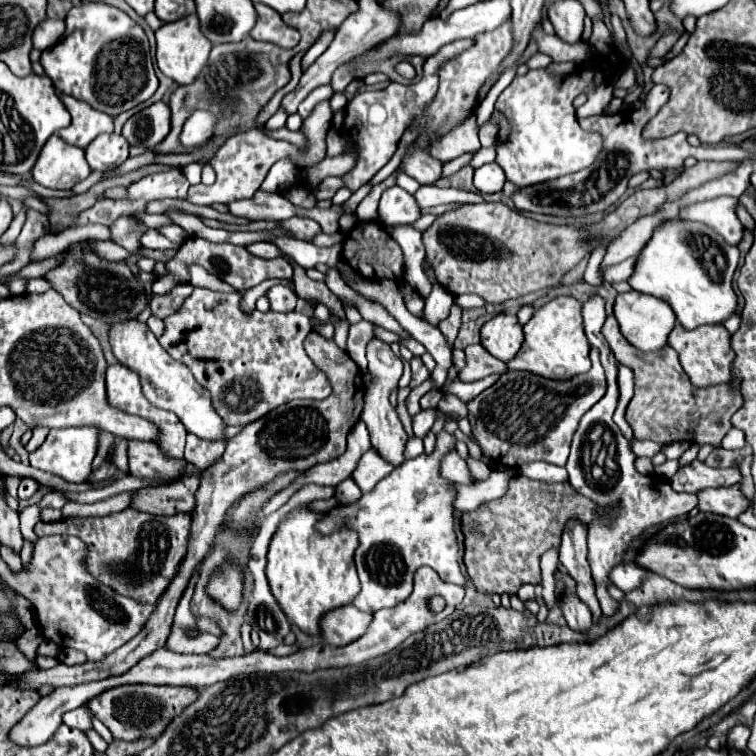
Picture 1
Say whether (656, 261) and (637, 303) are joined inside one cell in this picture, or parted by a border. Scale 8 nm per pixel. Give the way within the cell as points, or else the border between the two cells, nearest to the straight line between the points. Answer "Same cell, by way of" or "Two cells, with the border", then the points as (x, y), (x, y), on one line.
Two cells, with the border (633, 290), (651, 294), (651, 296), (660, 298), (662, 301), (670, 304), (673, 312), (675, 312), (675, 316), (677, 316), (678, 323)

